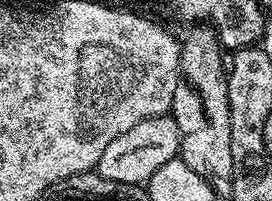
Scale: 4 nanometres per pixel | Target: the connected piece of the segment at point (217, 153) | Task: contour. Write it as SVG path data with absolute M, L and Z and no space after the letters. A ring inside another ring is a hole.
M196 24L180 44L180 82L174 92L170 117L178 124L179 157L198 176L209 180L231 179L234 160L230 156L230 96L226 54L220 37L207 24Z

